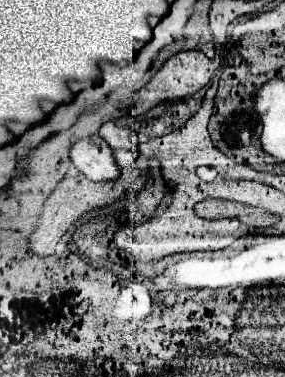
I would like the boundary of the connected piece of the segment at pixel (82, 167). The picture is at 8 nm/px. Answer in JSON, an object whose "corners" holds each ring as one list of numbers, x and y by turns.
{"corners":[[100,136,76,142,70,150,70,158,78,172,92,182,114,182,120,178,120,166,114,160,112,148]]}

